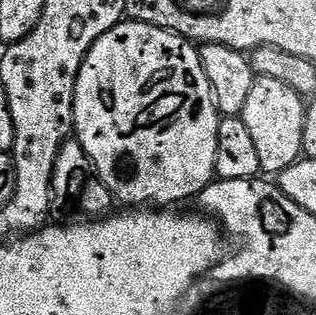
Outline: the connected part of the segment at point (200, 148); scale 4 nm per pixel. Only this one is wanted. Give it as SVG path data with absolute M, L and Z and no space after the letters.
M125 20L120 22L110 32L98 39L88 49L86 60L76 77L76 91L74 92L74 138L86 148L86 156L94 164L96 174L102 184L111 192L117 203L128 208L172 208L175 202L184 202L187 198L195 199L216 178L216 153L218 152L218 124L221 115L216 108L216 101L210 88L210 80L206 80L206 72L202 72L200 51L193 43L172 30L163 30L145 22Z

